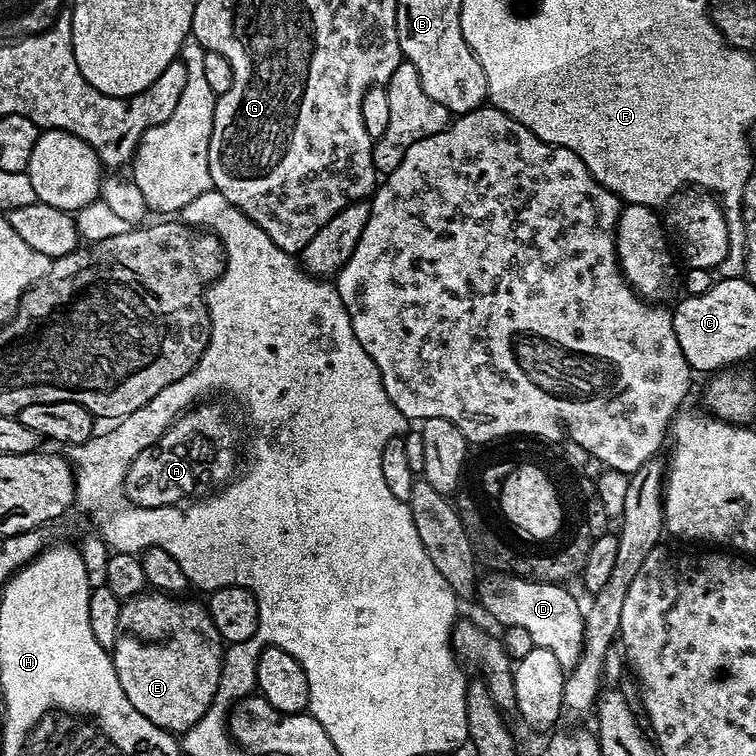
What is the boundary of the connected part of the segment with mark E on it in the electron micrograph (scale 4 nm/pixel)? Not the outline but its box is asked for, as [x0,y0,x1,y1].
[110,590,225,734]

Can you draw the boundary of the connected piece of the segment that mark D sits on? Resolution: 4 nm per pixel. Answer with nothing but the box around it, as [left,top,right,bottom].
[478,571,585,670]

